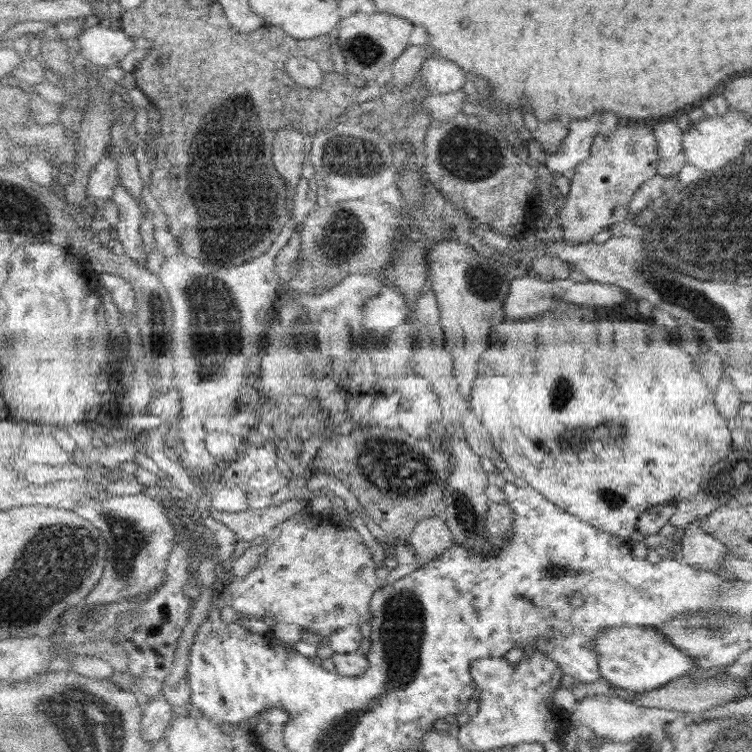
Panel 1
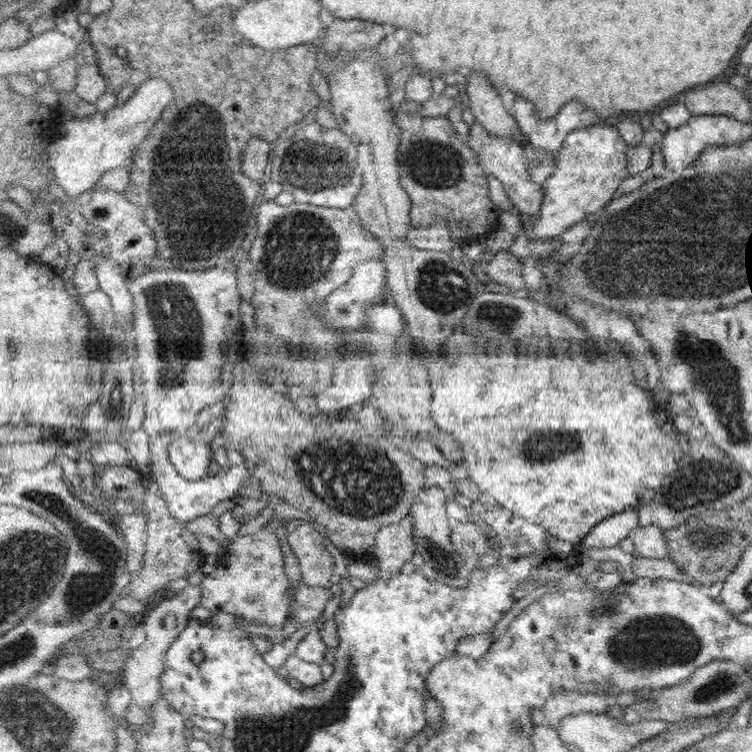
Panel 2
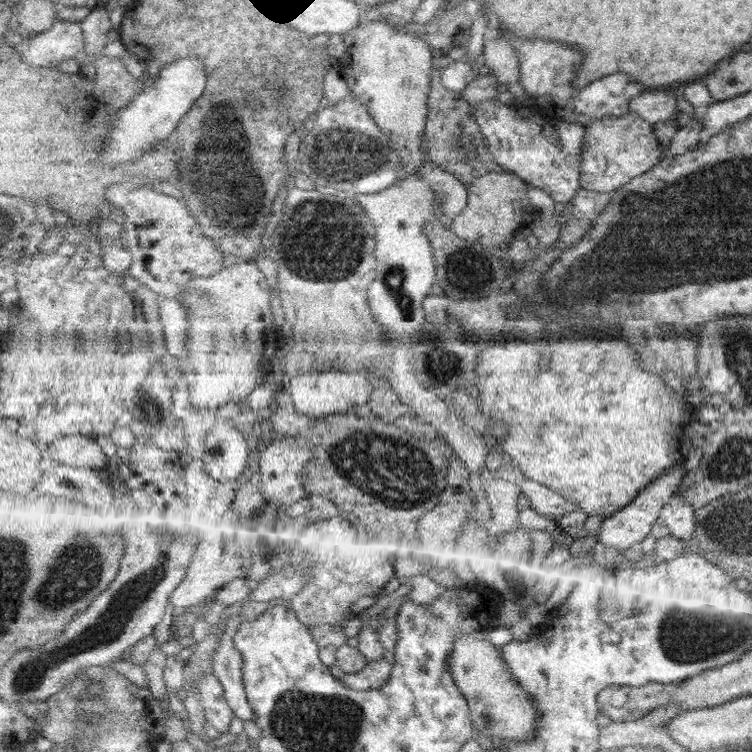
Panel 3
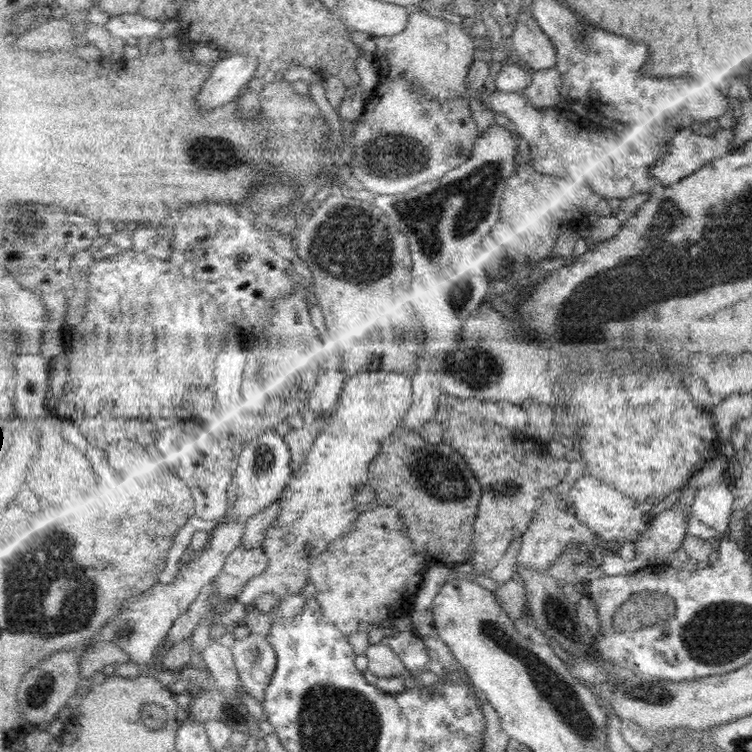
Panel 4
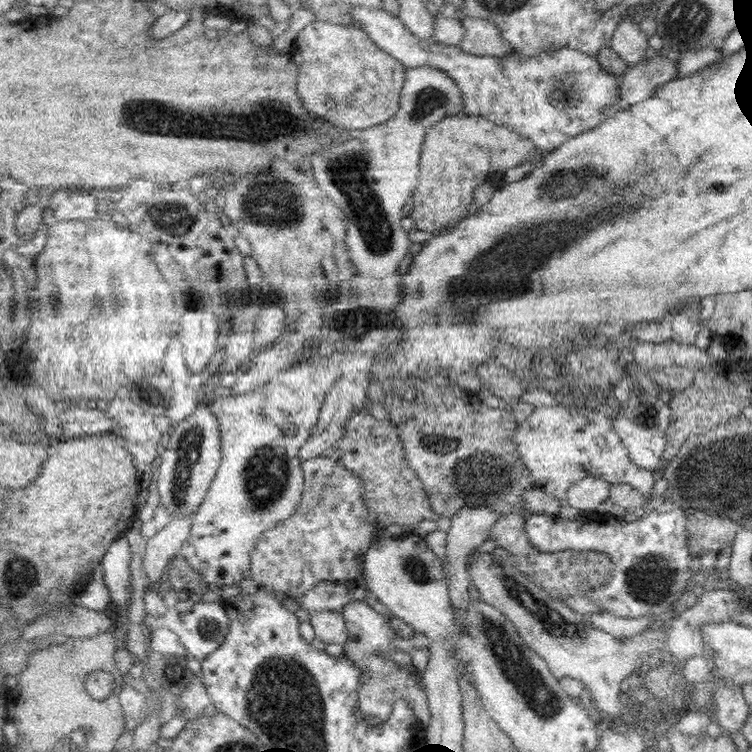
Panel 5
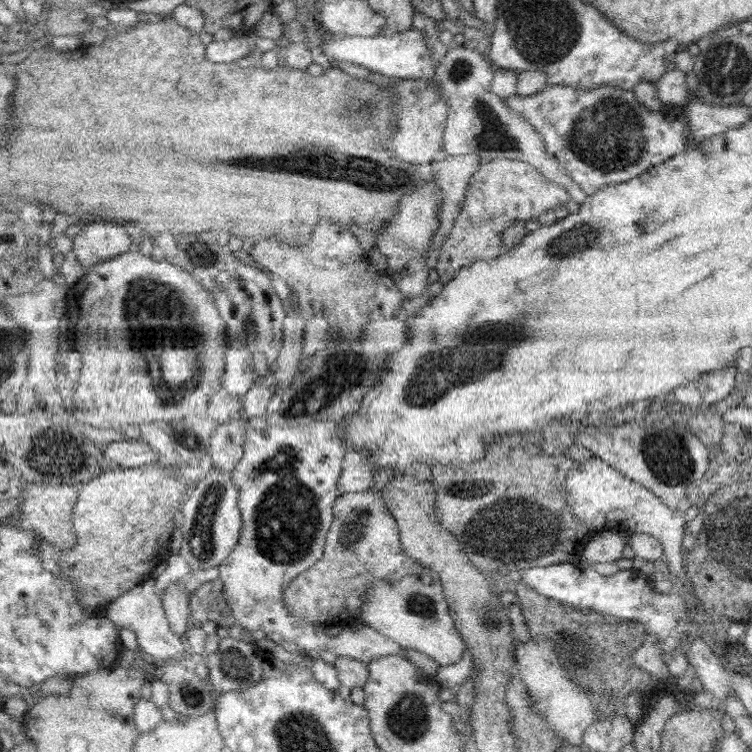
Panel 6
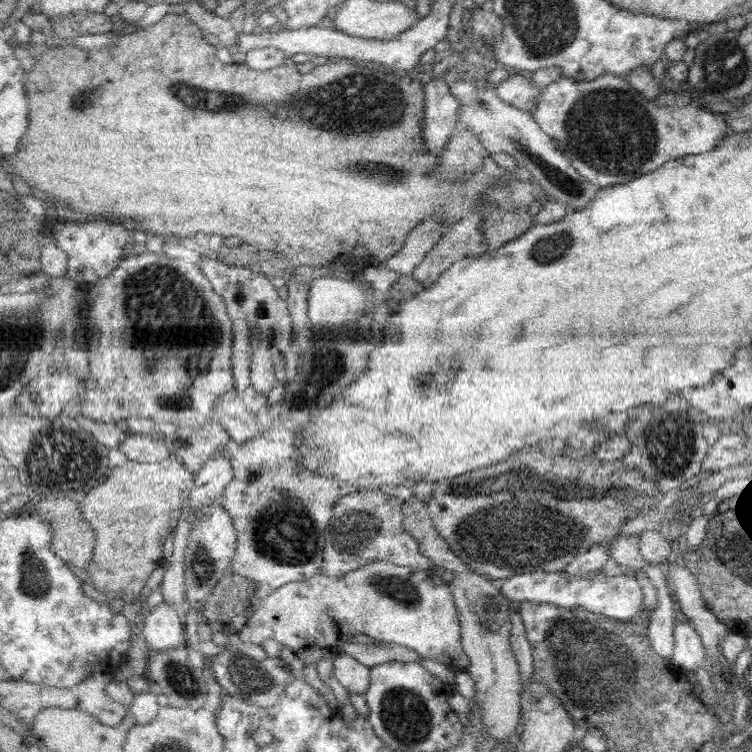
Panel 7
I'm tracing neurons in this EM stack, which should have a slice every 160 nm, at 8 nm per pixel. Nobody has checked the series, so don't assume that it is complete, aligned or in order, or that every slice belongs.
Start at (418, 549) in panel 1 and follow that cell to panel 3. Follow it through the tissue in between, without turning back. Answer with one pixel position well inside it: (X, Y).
(441, 530)

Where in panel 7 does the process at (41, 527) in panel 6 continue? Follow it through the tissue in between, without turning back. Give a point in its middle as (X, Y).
(75, 539)

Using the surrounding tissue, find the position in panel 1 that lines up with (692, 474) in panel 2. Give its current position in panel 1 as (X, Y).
(733, 458)

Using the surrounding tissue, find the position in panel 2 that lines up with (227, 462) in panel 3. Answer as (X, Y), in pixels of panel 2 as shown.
(193, 471)

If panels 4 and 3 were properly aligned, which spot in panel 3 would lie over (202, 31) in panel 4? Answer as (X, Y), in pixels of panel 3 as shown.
(159, 29)

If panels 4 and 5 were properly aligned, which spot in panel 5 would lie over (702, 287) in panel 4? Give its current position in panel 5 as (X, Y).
(627, 233)

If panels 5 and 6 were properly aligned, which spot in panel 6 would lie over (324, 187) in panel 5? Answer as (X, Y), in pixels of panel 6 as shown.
(360, 229)

